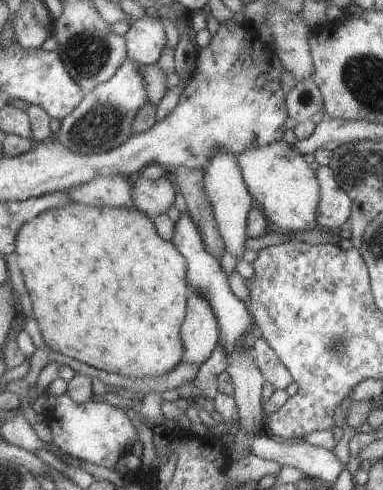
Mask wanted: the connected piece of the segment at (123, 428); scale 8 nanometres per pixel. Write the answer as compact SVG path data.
M64 393L58 396L54 418L62 422L66 430L66 438L62 440L56 438L59 448L68 450L65 454L70 457L91 462L92 466L98 465L113 470L118 460L126 454L126 448L130 445L134 446L136 440L140 441L140 434L128 418L126 410L113 406L105 400L97 403L76 404L68 394Z

